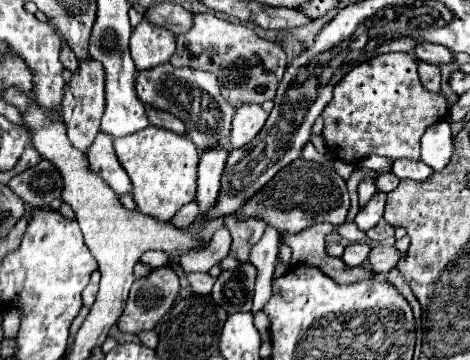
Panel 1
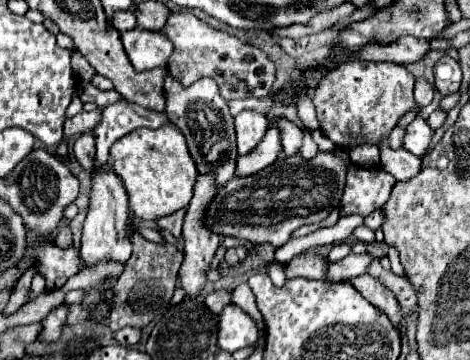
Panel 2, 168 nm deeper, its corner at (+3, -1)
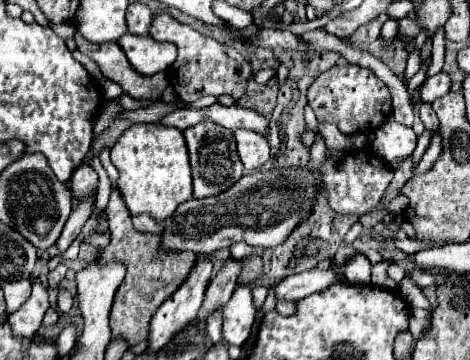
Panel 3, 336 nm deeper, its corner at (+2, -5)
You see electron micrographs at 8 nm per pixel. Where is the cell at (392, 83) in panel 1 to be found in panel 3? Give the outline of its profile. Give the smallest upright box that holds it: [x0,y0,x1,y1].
[307,63,391,135]

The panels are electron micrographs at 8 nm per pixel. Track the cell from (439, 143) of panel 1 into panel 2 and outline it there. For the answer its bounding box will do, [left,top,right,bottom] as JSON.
[404,115,434,157]

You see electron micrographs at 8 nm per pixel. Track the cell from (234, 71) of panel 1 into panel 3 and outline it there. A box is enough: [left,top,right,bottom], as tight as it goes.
[149,13,251,103]

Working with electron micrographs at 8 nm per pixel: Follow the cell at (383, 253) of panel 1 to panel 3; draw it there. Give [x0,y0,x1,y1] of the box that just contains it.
[273,269,337,301]

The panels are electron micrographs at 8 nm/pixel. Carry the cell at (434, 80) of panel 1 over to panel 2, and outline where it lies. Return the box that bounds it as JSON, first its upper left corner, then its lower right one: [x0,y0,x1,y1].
[414,79,434,107]

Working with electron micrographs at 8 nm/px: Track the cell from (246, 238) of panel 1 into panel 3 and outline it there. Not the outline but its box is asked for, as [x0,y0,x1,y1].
[197,259,241,323]

